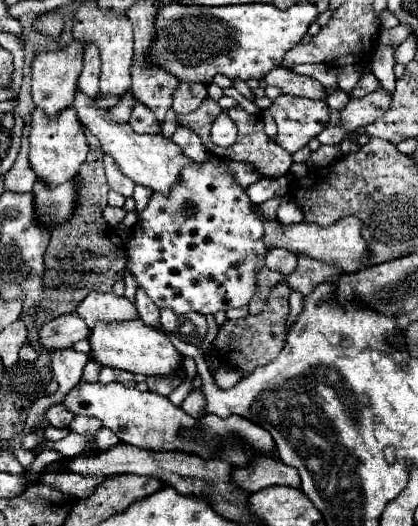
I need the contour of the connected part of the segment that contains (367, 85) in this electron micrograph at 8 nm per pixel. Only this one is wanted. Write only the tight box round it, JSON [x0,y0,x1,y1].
[352,71,380,97]

